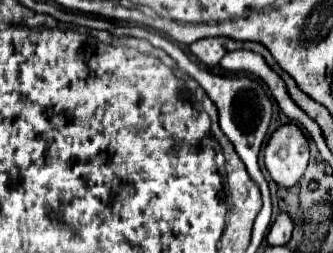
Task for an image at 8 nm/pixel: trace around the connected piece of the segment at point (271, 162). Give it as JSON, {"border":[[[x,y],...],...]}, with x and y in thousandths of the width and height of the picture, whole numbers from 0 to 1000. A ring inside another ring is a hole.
{"border":[[[889,490],[835,498],[793,593],[811,704],[853,743],[883,735],[925,656],[925,553]]]}

